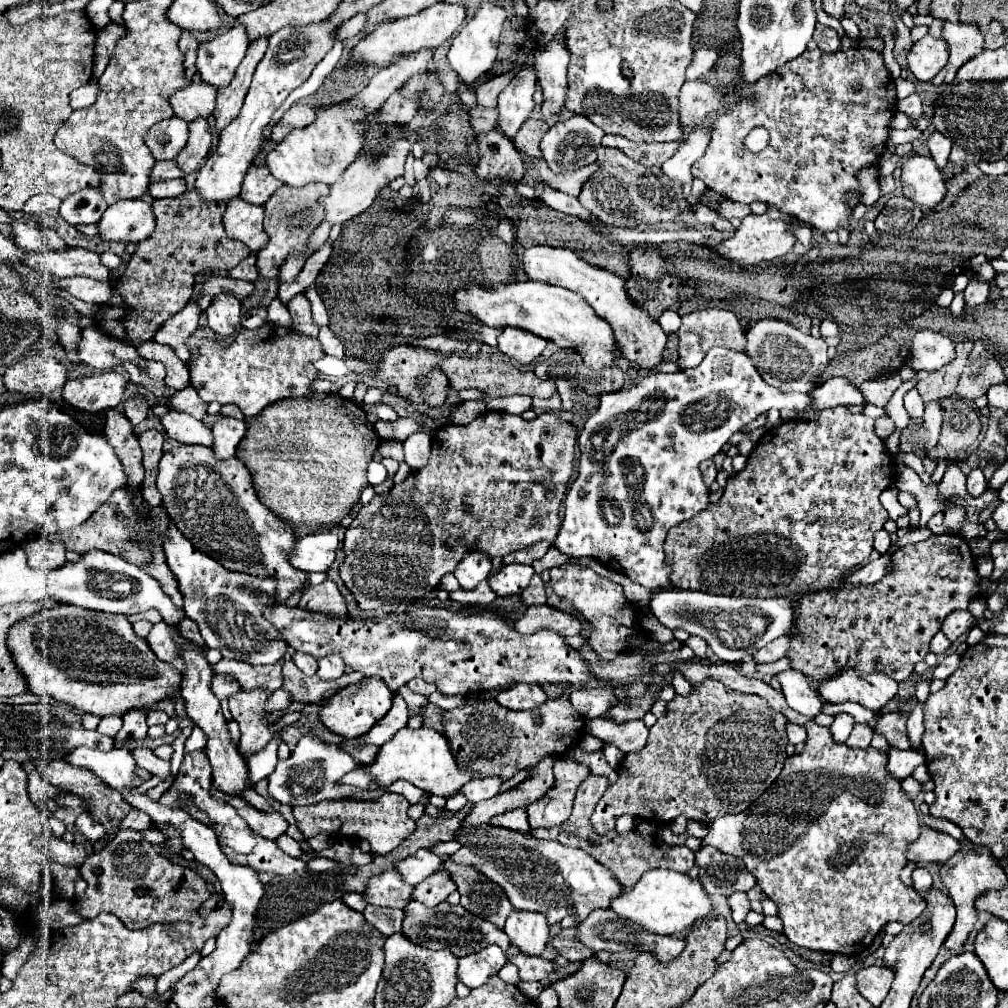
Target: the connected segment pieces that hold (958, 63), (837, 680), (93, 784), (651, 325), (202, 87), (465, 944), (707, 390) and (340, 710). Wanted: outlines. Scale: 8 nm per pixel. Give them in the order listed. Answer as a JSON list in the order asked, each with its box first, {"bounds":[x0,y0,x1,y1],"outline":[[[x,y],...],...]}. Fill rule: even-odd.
[{"bounds":[932,21,982,85],"outline":[[[944,21],[944,39],[948,43],[948,65],[932,79],[932,85],[942,85],[942,83],[952,83],[956,77],[956,71],[970,61],[972,57],[982,53],[982,33],[978,31],[976,25],[962,25],[962,23],[950,23]]]},{"bounds":[820,671,898,711],"outline":[[[842,671],[838,677],[824,679],[820,683],[820,695],[830,703],[852,701],[870,711],[884,709],[898,691],[898,683],[882,673],[872,673],[866,679],[854,671]]]},{"bounds":[40,761,132,833],"outline":[[[44,761],[44,763],[40,765],[40,773],[42,773],[42,777],[44,777],[48,783],[52,783],[52,785],[56,785],[56,787],[70,789],[74,795],[84,797],[84,799],[88,801],[88,805],[90,805],[90,807],[88,807],[90,815],[92,815],[98,823],[102,823],[102,825],[106,827],[106,833],[116,833],[116,831],[118,831],[118,823],[120,823],[120,821],[128,815],[128,811],[132,809],[128,803],[122,801],[122,795],[120,795],[118,791],[106,787],[106,785],[104,785],[98,777],[94,777],[88,769],[72,767],[72,765],[68,765],[66,761]]]},{"bounds":[524,247,668,369],"outline":[[[528,247],[524,251],[524,269],[530,279],[542,281],[548,285],[558,285],[568,291],[580,293],[588,305],[598,313],[598,317],[606,319],[614,331],[614,337],[622,345],[624,357],[638,369],[656,369],[664,361],[664,347],[668,341],[668,335],[662,331],[662,327],[650,319],[650,315],[634,305],[624,291],[624,279],[616,277],[614,273],[594,267],[586,261],[582,261],[574,251],[570,249],[554,249],[554,247]]]},{"bounds":[170,81,216,123],"outline":[[[192,81],[186,89],[180,89],[170,97],[174,115],[184,119],[186,123],[200,117],[210,117],[214,111],[214,101],[216,89],[212,85],[206,85],[204,81]]]},{"bounds":[402,901,510,957],"outline":[[[412,901],[412,903],[408,903],[404,913],[406,913],[404,925],[402,925],[404,935],[412,943],[428,947],[428,949],[450,949],[456,957],[464,957],[464,955],[476,953],[478,949],[484,949],[486,945],[500,945],[504,951],[510,947],[510,941],[502,929],[494,927],[486,919],[472,915],[462,905],[452,907],[448,903],[440,903],[434,909],[428,909],[426,905]]]},{"bounds":[556,347,798,589],"outline":[[[714,347],[704,361],[686,371],[646,375],[636,385],[618,393],[600,397],[600,405],[580,431],[578,477],[564,499],[564,517],[560,523],[556,549],[572,557],[592,557],[604,567],[624,573],[634,583],[648,589],[670,587],[670,567],[664,563],[664,541],[670,527],[692,519],[708,505],[708,489],[698,465],[714,457],[726,441],[770,409],[798,407],[794,393],[782,393],[764,383],[746,353]],[[646,503],[654,519],[646,517]]]},{"bounds":[320,677,392,739],"outline":[[[364,677],[362,683],[348,685],[340,689],[320,711],[322,723],[336,735],[342,735],[346,739],[360,737],[362,733],[368,733],[376,721],[380,721],[392,705],[392,691],[386,689],[386,683],[380,677]]]}]

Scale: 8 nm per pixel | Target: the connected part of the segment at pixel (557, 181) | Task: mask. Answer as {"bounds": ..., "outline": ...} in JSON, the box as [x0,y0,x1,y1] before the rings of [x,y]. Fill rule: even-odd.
{"bounds":[534,159,600,197],"outline":[[[538,159],[538,161],[534,161],[534,163],[536,163],[536,169],[540,171],[542,179],[544,179],[550,187],[554,187],[554,189],[558,189],[558,191],[562,191],[562,193],[566,193],[566,195],[570,195],[570,197],[576,197],[576,193],[580,191],[582,183],[586,183],[586,181],[592,177],[592,173],[594,173],[596,169],[600,169],[600,163],[596,161],[594,165],[582,167],[582,169],[578,169],[578,171],[570,171],[570,173],[564,173],[564,175],[556,175],[556,173],[552,173],[552,171],[546,167],[544,159]]]}

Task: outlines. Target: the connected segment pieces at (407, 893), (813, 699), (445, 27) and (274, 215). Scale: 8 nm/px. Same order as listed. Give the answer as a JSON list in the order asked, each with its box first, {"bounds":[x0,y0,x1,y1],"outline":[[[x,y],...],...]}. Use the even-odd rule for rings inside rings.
[{"bounds":[364,871,412,909],"outline":[[[384,871],[368,879],[364,889],[364,899],[370,905],[382,905],[392,909],[404,909],[412,899],[412,885],[406,885],[402,877],[394,871]]]},{"bounds":[776,669,824,719],"outline":[[[786,669],[786,671],[780,671],[776,677],[778,677],[778,683],[782,685],[782,693],[784,693],[790,709],[794,709],[810,719],[814,719],[820,713],[824,703],[820,701],[818,693],[810,689],[804,673],[800,673],[796,669]]]},{"bounds":[350,3,466,67],"outline":[[[434,3],[428,9],[422,9],[416,15],[410,17],[402,17],[398,21],[392,23],[382,23],[376,27],[374,33],[366,35],[352,51],[350,57],[352,61],[370,61],[374,65],[384,67],[390,59],[394,59],[400,53],[414,53],[418,49],[436,49],[438,45],[446,43],[462,25],[462,21],[466,19],[466,7],[464,5],[450,5],[450,3]]]},{"bounds":[256,183,330,281],"outline":[[[308,183],[304,187],[288,187],[288,185],[282,185],[264,205],[266,209],[266,217],[264,217],[264,229],[270,237],[270,243],[266,249],[258,251],[258,263],[256,263],[256,269],[262,277],[266,279],[272,279],[276,281],[278,277],[278,269],[282,267],[282,263],[286,261],[286,257],[296,251],[298,255],[306,253],[308,249],[308,237],[312,235],[312,231],[324,221],[324,209],[322,205],[318,203],[320,197],[328,195],[330,193],[330,187],[326,183]],[[294,219],[304,219],[300,225],[294,223]]]}]

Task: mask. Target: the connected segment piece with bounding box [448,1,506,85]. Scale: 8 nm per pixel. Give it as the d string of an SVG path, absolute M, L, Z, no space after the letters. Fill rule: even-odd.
M482 3L480 9L476 11L474 19L466 23L466 27L460 29L460 33L452 39L452 47L448 51L448 61L452 65L452 69L458 73L458 77L470 85L474 83L480 75L484 75L486 71L492 69L494 61L496 61L496 49L498 49L498 37L502 33L504 27L504 19L506 19L506 11L494 3Z

